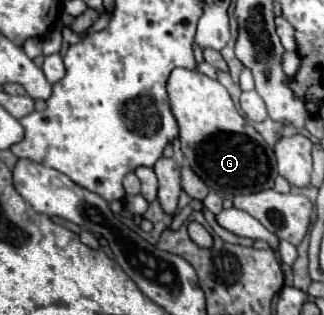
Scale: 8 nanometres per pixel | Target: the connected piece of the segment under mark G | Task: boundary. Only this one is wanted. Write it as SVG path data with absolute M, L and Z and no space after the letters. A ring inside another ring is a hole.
M172 69L168 83L168 101L178 127L182 129L182 153L190 169L222 197L258 193L274 187L276 157L262 135L236 111L226 87L196 69Z

